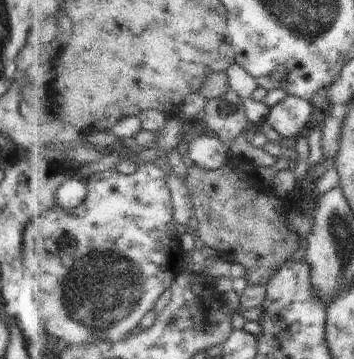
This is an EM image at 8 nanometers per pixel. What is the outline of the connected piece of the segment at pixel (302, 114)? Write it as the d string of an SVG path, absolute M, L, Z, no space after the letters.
M288 94L286 100L272 108L267 122L283 136L301 136L308 131L308 124L316 108L309 97Z

